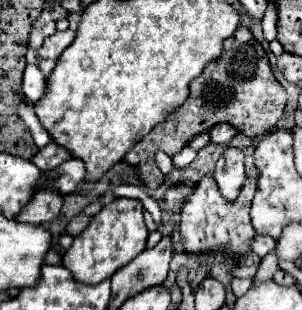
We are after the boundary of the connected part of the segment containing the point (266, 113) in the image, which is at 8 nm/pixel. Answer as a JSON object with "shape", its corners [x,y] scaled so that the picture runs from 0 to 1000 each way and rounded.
{"shape":[[[795,84],[781,97],[775,148],[755,168],[735,168],[735,181],[709,200],[695,200],[662,252],[636,258],[629,271],[629,316],[583,348],[536,400],[510,406],[497,432],[483,432],[424,497],[411,516],[424,529],[444,529],[464,542],[464,574],[490,606],[517,606],[536,594],[536,561],[523,555],[523,535],[510,529],[517,484],[543,484],[556,503],[576,503],[609,477],[623,445],[636,432],[662,432],[695,419],[709,400],[755,394],[768,400],[795,432],[848,445],[887,432],[921,387],[940,368],[947,342],[947,297],[921,271],[921,258],[901,239],[887,174],[868,155],[868,142],[841,123],[834,97],[815,84]]]}

